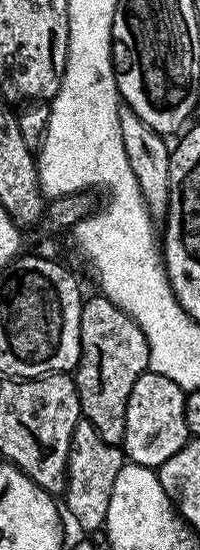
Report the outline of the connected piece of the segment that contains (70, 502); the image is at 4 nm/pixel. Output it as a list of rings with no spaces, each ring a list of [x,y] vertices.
[[[79,418],[76,428],[72,428],[72,444],[66,461],[64,510],[68,518],[70,513],[71,520],[80,529],[101,531],[105,527],[108,503],[112,500],[112,488],[116,484],[116,476],[120,476],[123,464],[123,451],[106,443],[100,432],[96,432],[96,428],[92,428],[92,424],[86,418]]]

